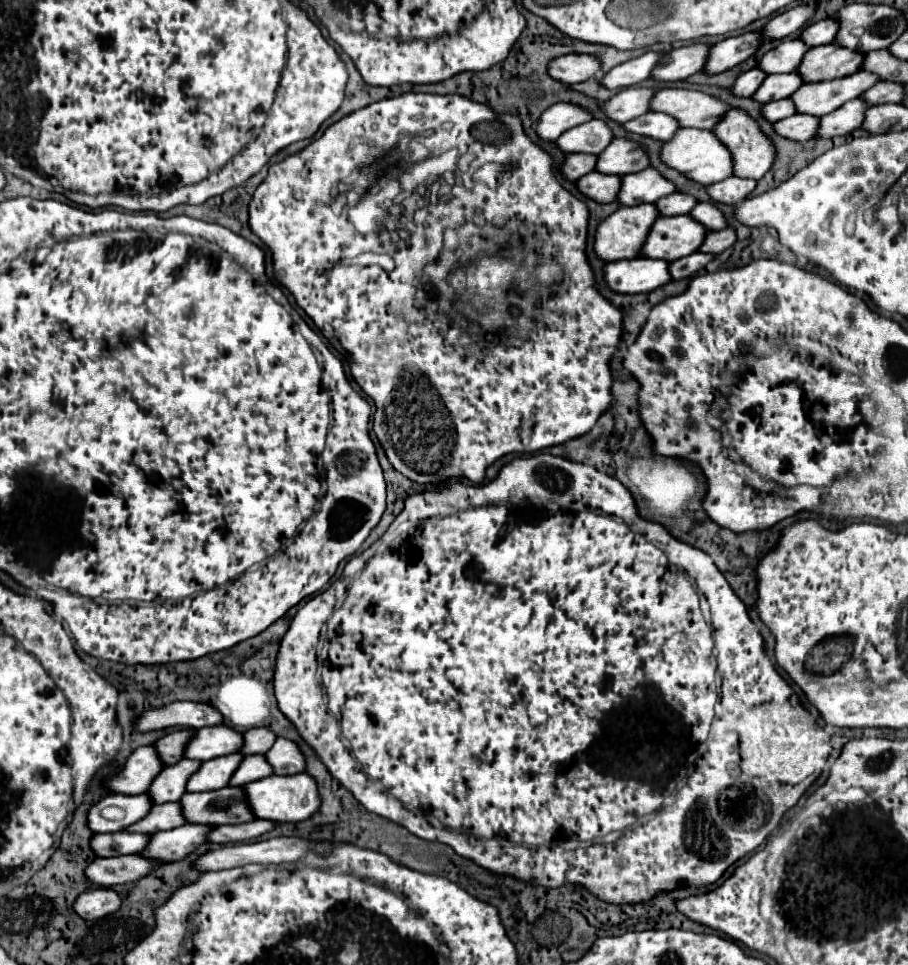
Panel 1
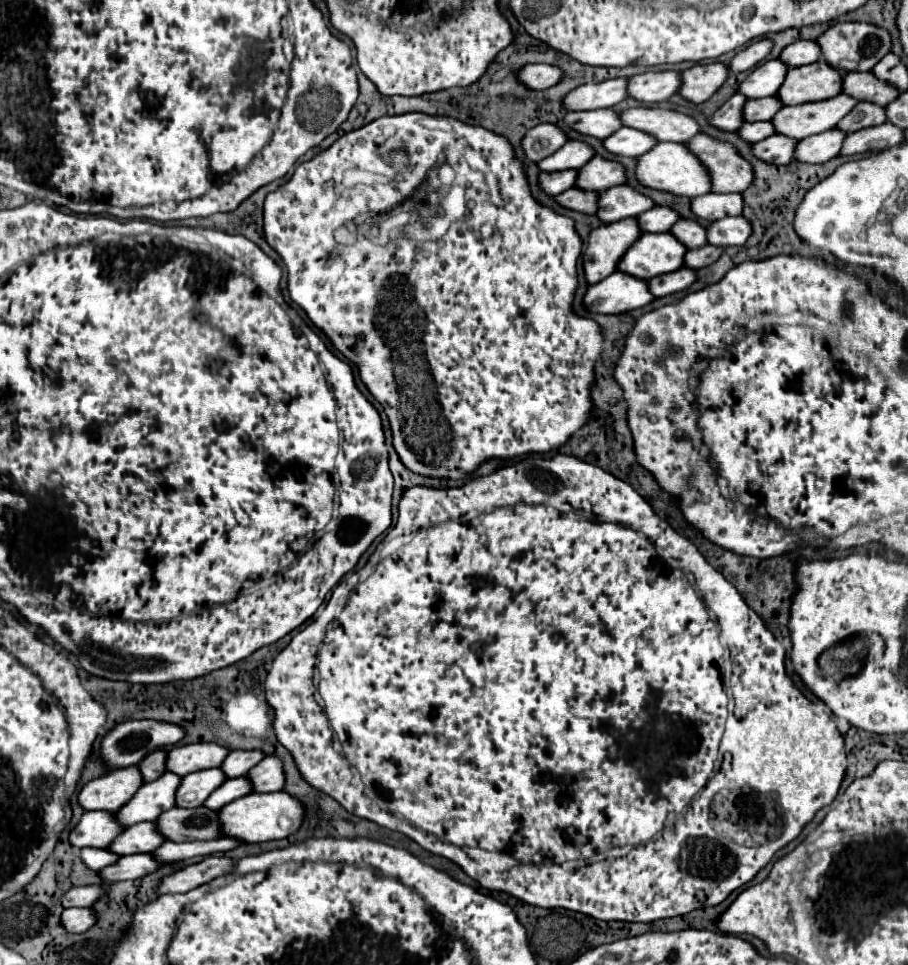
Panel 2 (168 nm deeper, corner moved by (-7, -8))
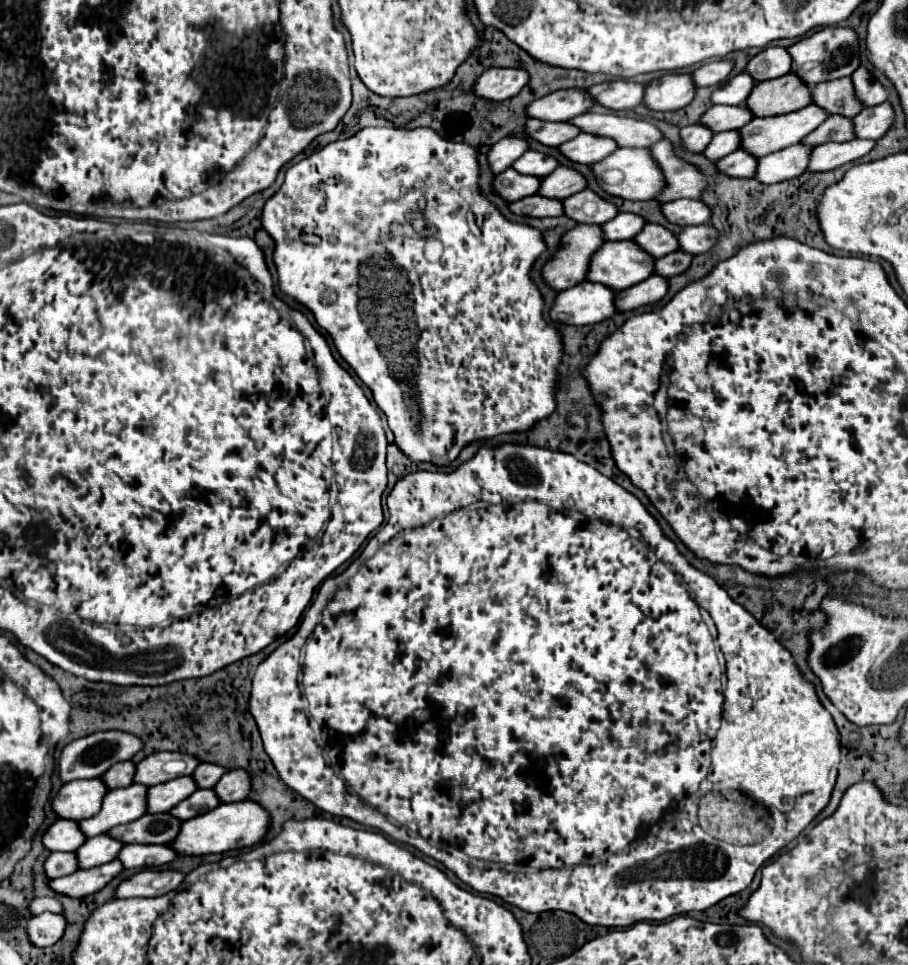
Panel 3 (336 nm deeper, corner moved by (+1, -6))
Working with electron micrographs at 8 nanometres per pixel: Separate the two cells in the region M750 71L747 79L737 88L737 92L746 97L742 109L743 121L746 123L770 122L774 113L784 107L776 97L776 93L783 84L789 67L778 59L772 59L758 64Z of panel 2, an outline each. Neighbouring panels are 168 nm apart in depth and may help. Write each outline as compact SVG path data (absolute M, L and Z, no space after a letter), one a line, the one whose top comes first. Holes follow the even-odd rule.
M772 59L758 64L756 68L752 68L750 71L747 79L742 81L737 88L737 92L746 97L746 100L776 96L789 67L786 67L778 59Z
M776 96L745 100L742 109L743 121L746 123L770 122L774 113L777 113L777 110L782 107L784 107L783 104Z

